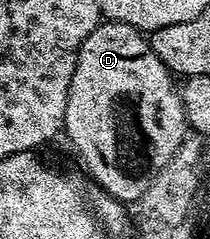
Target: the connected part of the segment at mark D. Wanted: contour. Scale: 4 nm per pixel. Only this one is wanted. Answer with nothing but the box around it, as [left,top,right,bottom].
[63,21,186,205]

